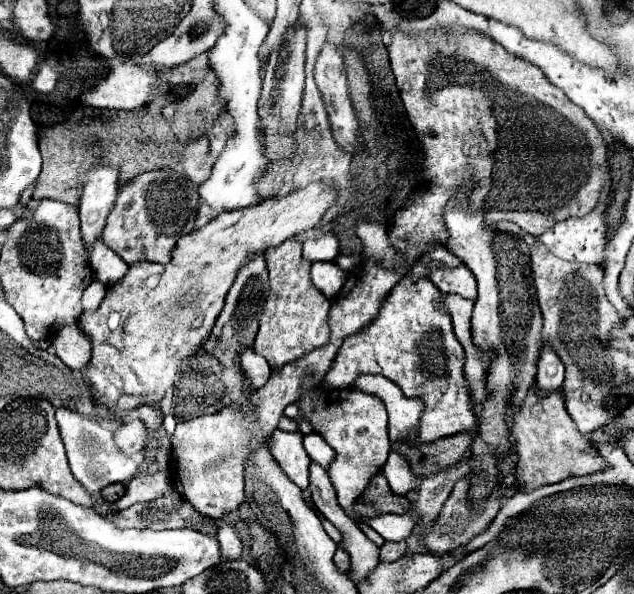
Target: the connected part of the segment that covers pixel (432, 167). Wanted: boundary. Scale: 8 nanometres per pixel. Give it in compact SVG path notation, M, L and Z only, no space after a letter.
M393 30L387 50L407 118L421 142L427 180L427 188L395 212L389 230L389 240L395 250L407 258L407 266L413 266L423 254L431 252L431 248L447 244L443 212L455 192L459 192L463 176L475 176L471 208L483 212L487 226L509 220L527 234L541 236L553 224L569 216L585 216L595 208L609 172L603 136L583 108L553 86L535 64L509 54L489 36L477 32L429 32L425 36L409 36Z

